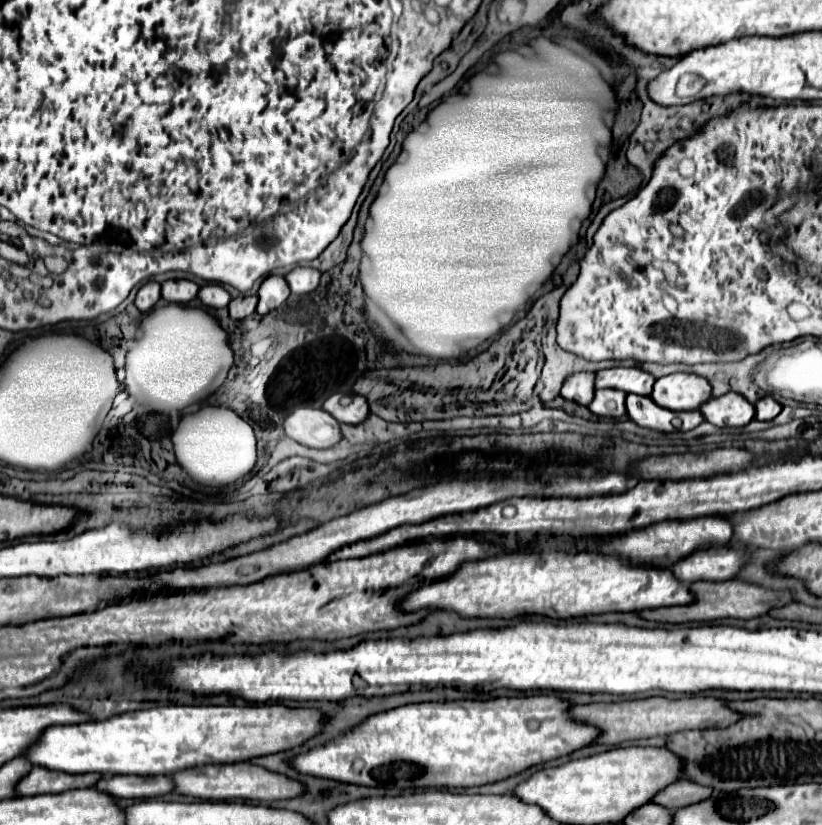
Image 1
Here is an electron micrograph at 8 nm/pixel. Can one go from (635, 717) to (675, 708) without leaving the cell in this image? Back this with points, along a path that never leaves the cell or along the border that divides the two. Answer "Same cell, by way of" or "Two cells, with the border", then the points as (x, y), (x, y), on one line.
Same cell, by way of (646, 724)

